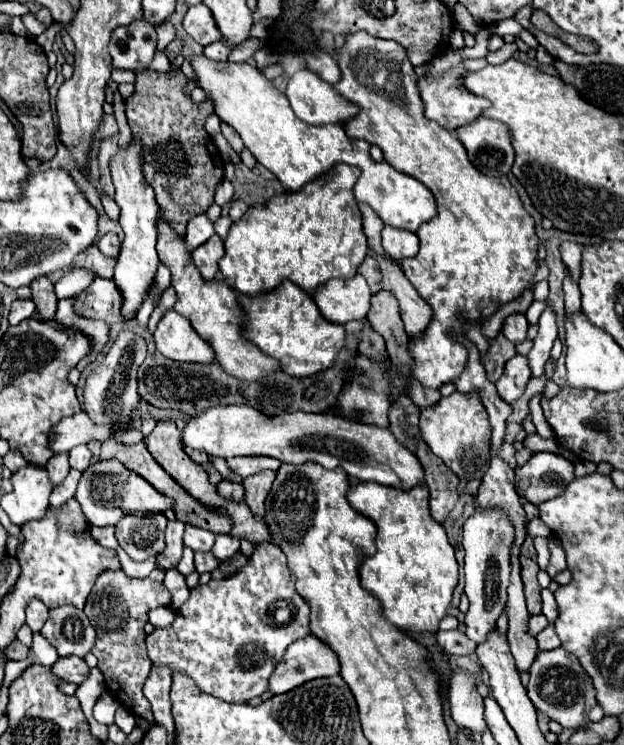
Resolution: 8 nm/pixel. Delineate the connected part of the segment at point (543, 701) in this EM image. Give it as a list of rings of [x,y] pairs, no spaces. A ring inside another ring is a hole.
[[[561,647],[553,651],[539,651],[529,673],[531,679],[527,685],[527,695],[537,711],[545,713],[549,719],[561,723],[567,729],[579,729],[587,723],[587,711],[591,705],[585,703],[585,693],[593,689],[593,683],[575,659],[575,655],[563,651]]]

